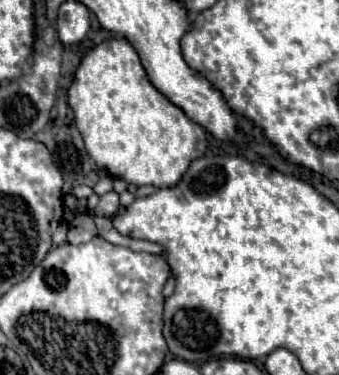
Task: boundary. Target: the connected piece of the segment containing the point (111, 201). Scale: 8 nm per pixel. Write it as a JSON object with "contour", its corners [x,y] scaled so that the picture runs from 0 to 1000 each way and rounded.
{"contour":[[[330,507],[330,512],[319,512],[319,517],[307,517],[301,528],[295,528],[295,539],[289,539],[289,549],[277,555],[277,565],[289,565],[289,571],[307,571],[307,576],[336,576],[342,565],[348,565],[348,549],[354,549],[354,539],[348,539],[348,517]]]}

